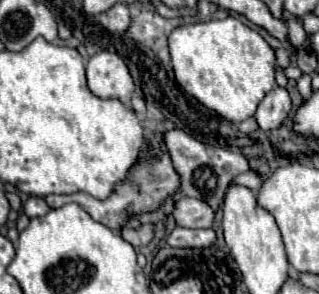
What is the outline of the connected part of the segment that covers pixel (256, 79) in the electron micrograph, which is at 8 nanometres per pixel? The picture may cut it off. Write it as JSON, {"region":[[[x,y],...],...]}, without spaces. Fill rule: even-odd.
{"region":[[[237,18],[179,26],[169,36],[169,52],[177,84],[205,108],[229,122],[243,122],[275,86],[275,52],[259,32]]]}

